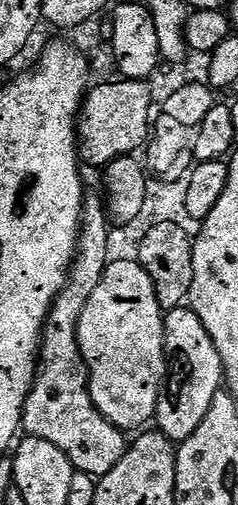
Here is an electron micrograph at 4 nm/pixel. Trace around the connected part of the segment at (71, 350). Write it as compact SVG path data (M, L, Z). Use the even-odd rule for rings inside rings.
M90 189L86 193L81 220L83 233L79 239L79 253L69 271L68 282L49 310L49 319L41 336L37 379L25 401L21 425L28 437L42 438L55 444L55 448L67 456L74 471L92 474L100 480L104 474L111 472L111 468L115 468L115 464L119 464L119 460L123 460L127 449L126 431L105 419L91 400L89 369L83 360L77 335L79 316L83 316L87 300L91 300L99 280L103 280L103 272L109 267L107 240L111 225L100 189Z

